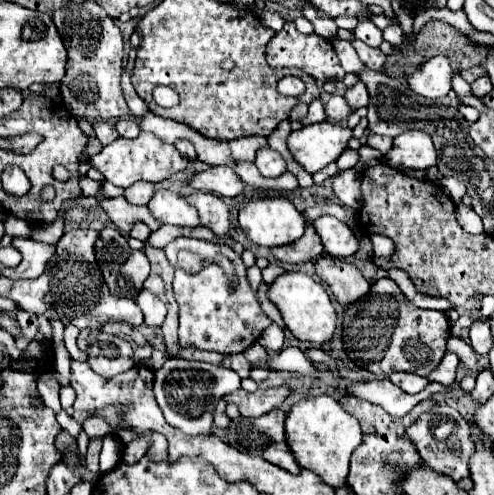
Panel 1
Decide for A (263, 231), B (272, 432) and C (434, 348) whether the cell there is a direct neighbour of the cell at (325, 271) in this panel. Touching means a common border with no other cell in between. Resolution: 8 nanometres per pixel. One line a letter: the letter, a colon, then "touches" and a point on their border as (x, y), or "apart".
A: apart
B: apart
C: touches (360, 297)

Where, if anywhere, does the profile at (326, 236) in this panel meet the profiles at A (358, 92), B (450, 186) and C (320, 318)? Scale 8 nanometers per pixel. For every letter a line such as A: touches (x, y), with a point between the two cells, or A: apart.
A: apart
B: apart
C: apart

